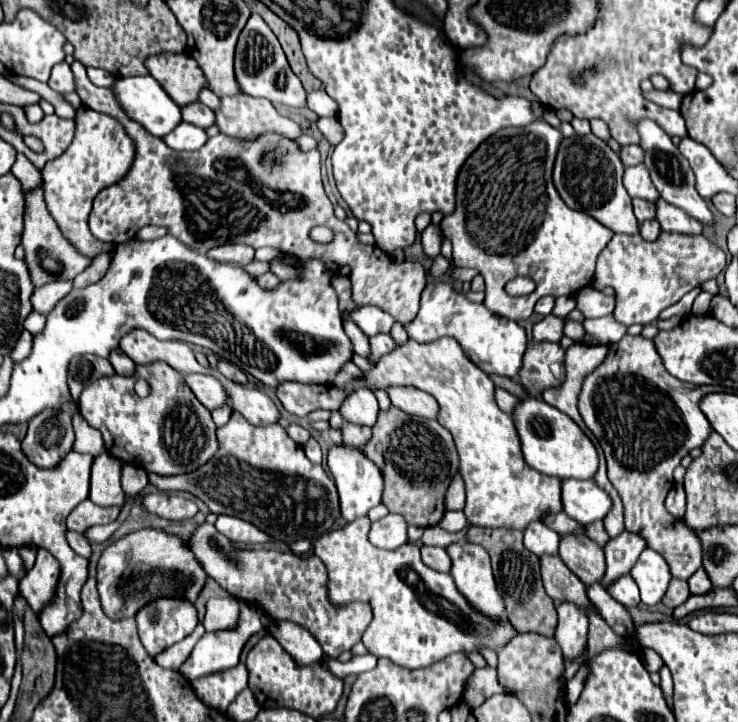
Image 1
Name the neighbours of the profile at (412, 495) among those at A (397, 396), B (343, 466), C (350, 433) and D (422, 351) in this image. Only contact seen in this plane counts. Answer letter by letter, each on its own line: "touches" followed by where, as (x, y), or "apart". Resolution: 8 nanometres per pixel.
A: touches (412, 413)
B: touches (379, 469)
C: touches (369, 438)
D: touches (453, 441)

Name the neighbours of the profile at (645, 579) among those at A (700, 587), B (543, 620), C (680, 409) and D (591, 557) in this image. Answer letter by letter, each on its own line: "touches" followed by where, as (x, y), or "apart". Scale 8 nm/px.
A: apart
B: apart
C: touches (664, 558)
D: apart

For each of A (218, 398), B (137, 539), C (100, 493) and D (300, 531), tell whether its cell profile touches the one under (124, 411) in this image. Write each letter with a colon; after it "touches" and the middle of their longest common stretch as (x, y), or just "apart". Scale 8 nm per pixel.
A: touches (195, 394)
B: apart
C: touches (113, 456)
D: touches (196, 467)

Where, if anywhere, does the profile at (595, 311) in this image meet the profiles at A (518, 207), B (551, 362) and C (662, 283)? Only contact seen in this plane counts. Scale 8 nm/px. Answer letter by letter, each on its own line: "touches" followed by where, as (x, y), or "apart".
A: touches (582, 289)
B: apart
C: touches (615, 304)

